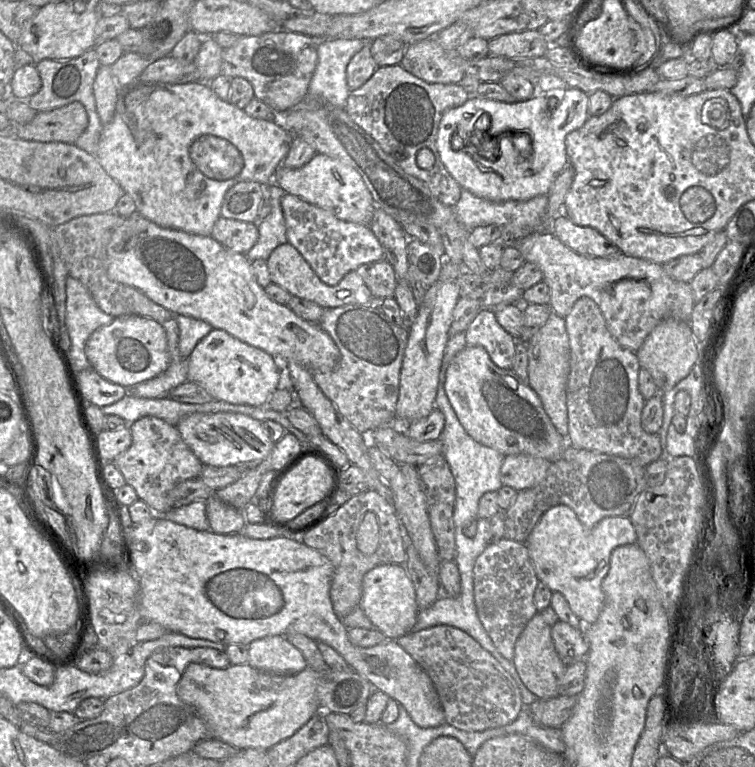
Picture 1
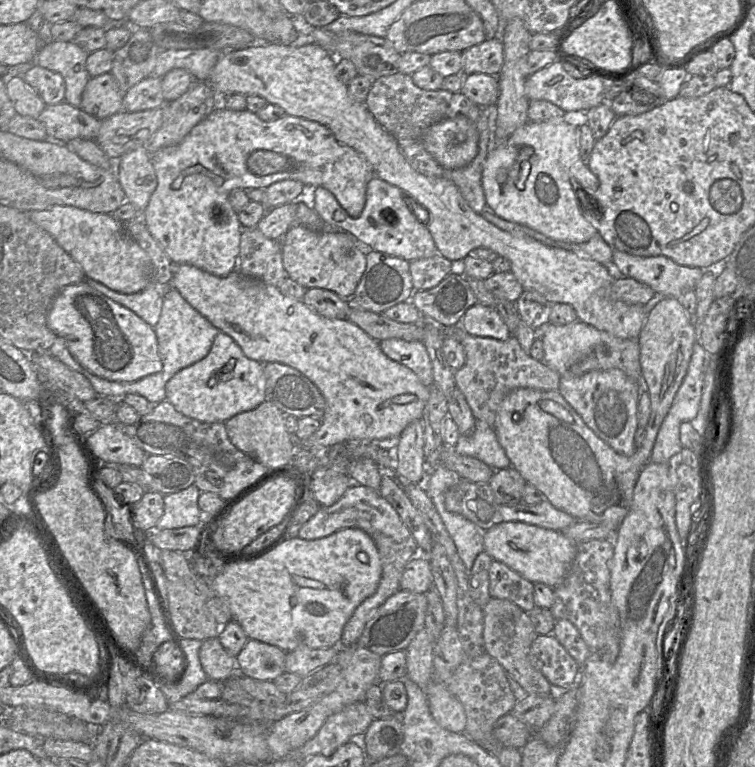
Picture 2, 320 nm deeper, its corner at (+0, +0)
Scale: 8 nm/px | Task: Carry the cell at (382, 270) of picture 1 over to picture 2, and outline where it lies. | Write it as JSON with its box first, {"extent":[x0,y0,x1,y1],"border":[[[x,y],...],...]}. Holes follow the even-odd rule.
{"extent":[350,249,415,313],"border":[[[366,249],[366,260],[365,271],[350,298],[353,307],[383,313],[386,309],[411,299],[415,289],[412,284],[408,261],[373,249]]]}

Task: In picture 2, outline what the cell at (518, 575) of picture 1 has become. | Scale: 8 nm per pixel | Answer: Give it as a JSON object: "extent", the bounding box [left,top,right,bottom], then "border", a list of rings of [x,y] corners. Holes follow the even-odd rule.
{"extent":[488,559,535,612],"border":[[[494,559],[490,564],[488,574],[491,597],[507,599],[525,612],[535,607],[532,582]]]}

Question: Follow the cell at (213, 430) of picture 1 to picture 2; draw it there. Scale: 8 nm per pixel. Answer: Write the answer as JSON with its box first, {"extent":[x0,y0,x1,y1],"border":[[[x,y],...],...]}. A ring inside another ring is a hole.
{"extent":[171,264,430,447],"border":[[[175,264],[171,287],[179,291],[182,297],[216,328],[233,338],[233,340],[240,346],[245,356],[262,364],[278,362],[288,365],[306,376],[320,390],[326,402],[326,409],[324,416],[321,419],[320,428],[310,437],[297,441],[298,447],[331,446],[344,442],[384,442],[390,438],[397,438],[408,424],[414,420],[422,418],[424,407],[430,395],[429,387],[424,386],[411,369],[388,358],[382,352],[378,340],[371,338],[364,330],[349,320],[331,319],[321,316],[303,301],[288,297],[281,293],[276,286],[246,277],[238,270],[235,270],[225,277],[219,277],[192,265]]]}

